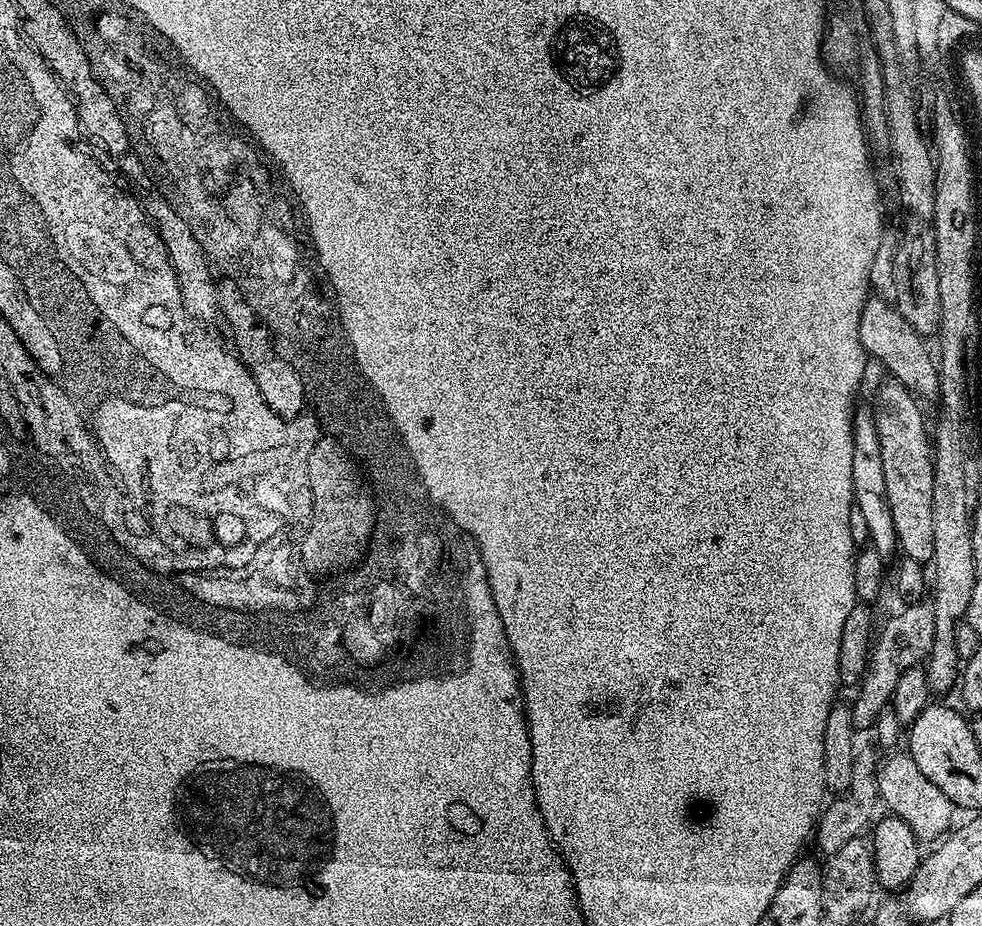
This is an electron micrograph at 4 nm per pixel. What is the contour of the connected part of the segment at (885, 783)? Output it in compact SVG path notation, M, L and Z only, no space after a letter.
M896 750L887 758L888 761L881 763L876 770L877 790L879 792L879 803L887 809L891 815L902 818L910 830L914 830L917 840L921 842L936 842L941 839L953 827L952 812L954 805L922 770L918 770L918 762L908 755L907 751Z

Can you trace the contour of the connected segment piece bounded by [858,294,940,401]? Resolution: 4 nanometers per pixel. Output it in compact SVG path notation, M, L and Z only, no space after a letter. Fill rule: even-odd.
M876 294L869 295L868 301L862 306L862 318L858 322L858 334L860 341L864 347L865 353L869 357L872 356L881 364L882 367L888 371L887 375L903 384L913 396L919 398L921 401L932 400L935 401L940 394L940 387L938 386L938 364L932 356L928 353L925 337L920 336L911 328L910 323L906 322L906 318L899 313L895 303L884 300L879 300Z

